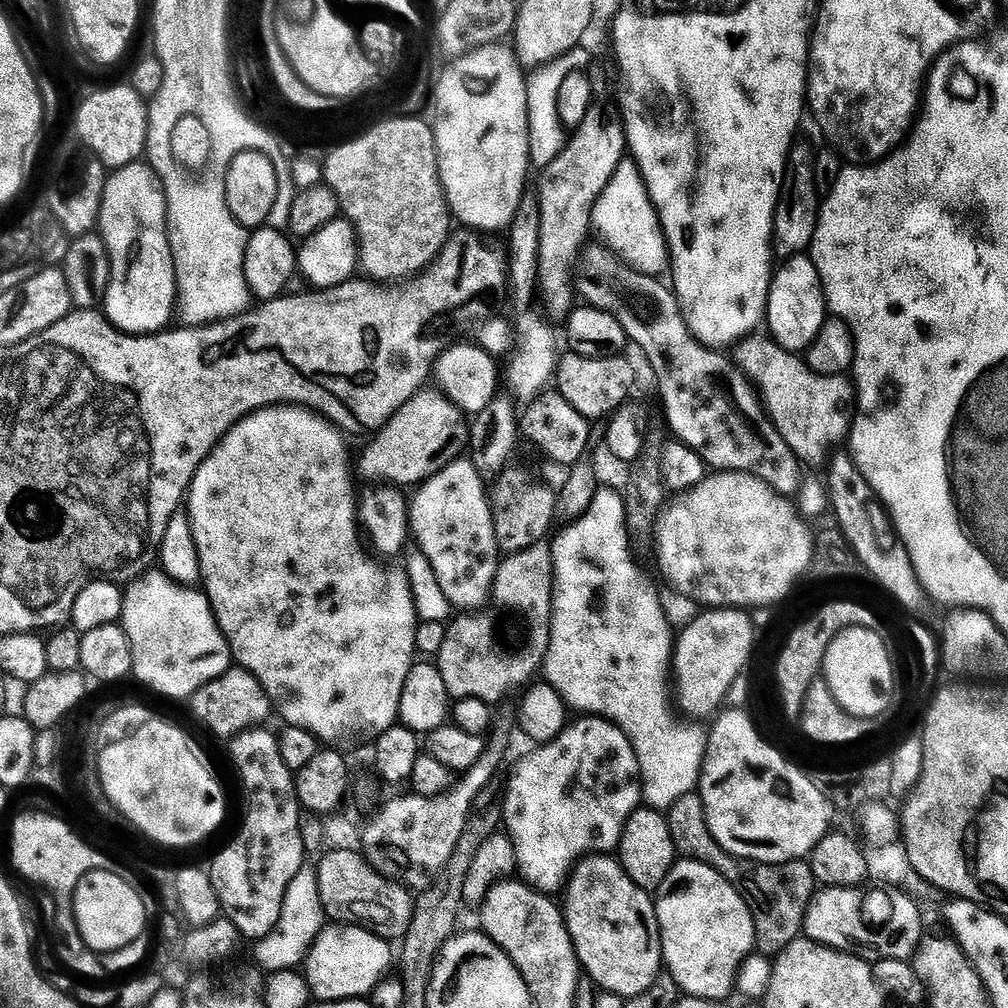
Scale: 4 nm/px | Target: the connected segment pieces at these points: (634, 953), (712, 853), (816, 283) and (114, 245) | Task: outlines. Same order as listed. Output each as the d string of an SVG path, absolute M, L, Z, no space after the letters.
M598 854L585 858L572 869L566 885L568 905L563 905L564 923L576 947L576 958L586 973L587 979L597 989L613 992L625 998L641 996L643 992L653 991L656 979L662 976L662 957L660 954L660 927L656 921L656 905L653 897L644 892L624 872L619 859L608 854Z
M696 792L678 798L678 802L667 809L666 815L670 838L674 838L677 853L718 870L718 874L725 876L746 902L750 918L754 922L757 953L774 958L782 950L786 950L790 942L801 939L805 910L818 888L812 865L807 859L791 860L785 864L756 864L752 860L740 860L722 850L710 834L704 803Z
M811 255L790 256L784 264L775 269L772 284L768 287L768 311L766 328L769 328L771 339L780 347L793 354L803 353L812 347L818 330L822 330L824 321L829 315L828 304L824 301L824 287L818 278Z
M147 162L115 169L102 194L98 234L104 239L112 273L102 311L114 327L133 336L163 331L177 305L176 271L168 241L168 207L160 175Z

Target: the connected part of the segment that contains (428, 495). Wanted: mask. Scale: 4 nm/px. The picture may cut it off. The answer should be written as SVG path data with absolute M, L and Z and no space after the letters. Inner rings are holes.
M461 458L454 461L453 464L447 464L436 476L431 476L423 484L419 485L415 489L416 497L413 498L412 504L410 500L410 516L412 512L412 532L416 535L416 540L420 543L423 559L427 560L431 564L434 574L438 578L438 586L440 587L440 595L445 601L448 600L454 607L460 608L461 613L464 614L476 614L481 611L480 608L488 599L493 599L494 589L496 586L496 570L498 567L498 561L501 559L502 553L498 545L496 545L496 535L494 534L494 522L492 521L492 505L489 497L486 495L486 484L482 479L481 474L477 471L475 464L471 459Z

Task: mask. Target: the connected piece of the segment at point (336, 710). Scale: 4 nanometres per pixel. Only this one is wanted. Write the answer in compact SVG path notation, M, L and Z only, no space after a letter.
M273 406L273 407L270 407L270 408L262 408L262 409L260 409L260 411L259 411L259 412L253 412L253 413L252 413L252 415L251 415L251 416L245 416L245 417L244 417L244 419L243 419L243 420L239 420L239 422L238 422L238 423L237 423L237 424L235 424L235 425L234 425L234 426L233 426L233 427L232 427L232 429L230 429L230 430L229 430L229 432L228 432L228 433L226 433L226 434L225 434L225 436L224 436L224 437L222 437L222 439L220 439L220 442L219 442L219 444L217 444L217 446L216 446L216 449L214 449L214 451L213 451L213 452L212 452L212 453L210 453L210 454L209 454L209 455L208 455L208 457L207 457L207 458L205 458L205 460L204 460L204 461L203 461L203 462L202 462L202 466L201 466L201 467L200 467L200 469L198 469L198 471L196 471L196 477L195 477L195 478L193 478L193 480L192 480L192 483L191 483L191 485L190 485L190 487L189 487L189 489L188 489L188 491L187 491L187 493L186 493L186 511L187 511L187 514L188 514L188 520L189 520L189 522L190 522L190 523L191 523L191 524L192 524L192 533L193 533L193 534L194 534L194 542L195 542L195 543L196 543L196 545L197 545L197 546L198 546L198 558L199 558L199 559L200 559L200 579L201 579L201 581L202 581L202 591L203 591L203 593L204 593L204 595L205 595L205 596L207 596L207 598L208 598L208 601L210 601L210 603L211 603L211 604L212 604L212 613L213 613L213 614L215 614L215 616L216 616L216 622L217 622L217 624L219 624L219 625L220 625L220 632L221 632L221 633L222 633L222 634L223 634L223 636L224 636L224 637L225 637L225 638L226 638L226 642L227 642L227 643L228 643L228 648L229 648L229 649L230 649L230 651L232 651L232 659L233 659L233 661L235 661L235 663L236 663L236 664L237 664L237 665L239 665L239 667L242 667L242 668L244 668L244 669L246 669L246 670L247 670L247 672L249 672L249 673L250 673L250 674L254 674L254 678L258 678L258 682L259 682L259 683L260 683L260 684L261 684L261 686L263 686L263 687L264 687L264 689L265 689L265 690L266 690L266 694L267 694L267 695L268 695L268 696L269 696L269 697L270 697L270 699L272 699L272 707L273 707L273 709L275 709L275 711L276 711L276 712L277 712L277 713L278 713L278 716L279 716L279 712L280 712L280 716L281 716L281 718L282 718L282 719L284 719L284 721L283 721L283 723L284 723L284 724L285 724L285 725L288 725L288 726L291 726L291 727L294 727L294 728L301 728L301 729L302 729L302 730L304 730L304 731L306 731L306 732L308 732L308 733L310 733L310 735L311 735L311 736L314 736L314 737L316 737L316 739L317 739L317 741L319 741L319 743L320 743L320 744L321 744L321 745L324 745L324 746L327 746L327 747L328 747L328 748L329 748L329 749L332 749L332 750L345 750L345 749L344 749L344 748L360 748L360 747L362 747L362 746L363 746L363 744L368 744L368 746L372 746L372 745L375 745L375 743L376 743L376 739L377 739L377 738L378 738L378 737L380 737L380 736L381 736L381 735L382 735L382 734L386 734L386 730L390 730L390 729L391 729L391 728L395 728L395 727L397 727L397 724L398 724L398 717L399 717L399 715L400 715L400 698L401 698L401 696L402 696L402 686L403 686L403 685L404 685L404 683L405 683L405 682L406 682L406 674L410 674L410 670L411 670L411 669L412 669L412 666L413 666L413 663L414 663L414 657L412 657L412 655L414 655L414 656L416 656L416 655L417 655L417 652L418 652L418 651L417 651L417 649L416 649L416 644L415 644L415 632L416 632L416 627L417 627L417 625L418 625L418 617L417 617L417 614L416 614L416 603L415 603L415 602L414 602L414 598L413 598L413 597L412 597L412 586L411 586L411 583L410 583L410 581L409 581L409 579L408 579L408 573L407 573L407 571L404 571L404 570L401 570L401 572L399 572L399 570L398 570L398 569L396 569L396 568L383 568L383 566L382 566L382 565L380 565L380 564L379 564L379 562L378 562L378 561L376 561L376 560L375 560L375 558L376 558L376 559L377 559L377 557L376 557L376 556L375 556L375 555L372 555L372 556L373 556L373 557L372 557L372 556L368 556L368 552L367 552L367 550L366 550L366 549L364 549L364 544L363 544L363 542L362 542L362 541L360 541L360 532L361 532L361 533L362 533L362 524L361 524L361 521L360 521L360 520L359 520L359 519L358 519L358 512L357 512L357 516L356 516L356 488L355 488L355 486L354 486L354 485L352 485L352 468L351 468L351 466L350 466L350 465L348 465L348 444L347 444L347 442L346 442L346 441L344 441L344 436L343 436L343 434L342 434L342 433L340 433L340 432L339 432L339 430L338 430L338 429L336 429L336 428L339 428L339 427L337 427L337 425L336 425L336 424L335 424L335 423L333 423L333 421L331 421L331 420L329 420L329 419L328 419L328 417L327 417L327 416L325 416L325 415L323 415L323 414L321 414L321 413L319 413L319 412L317 412L317 411L315 411L315 410L313 410L313 409L311 409L311 408L305 408L305 407L303 407L303 406Z

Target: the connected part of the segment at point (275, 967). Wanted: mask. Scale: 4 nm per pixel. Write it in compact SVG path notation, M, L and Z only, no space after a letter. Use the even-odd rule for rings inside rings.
M305 862L294 878L289 883L288 889L281 899L280 917L276 925L270 930L268 934L261 937L260 940L255 941L254 948L256 948L256 960L265 968L265 973L271 974L274 972L291 972L297 969L304 961L307 955L308 947L316 939L321 929L326 926L326 917L324 915L324 907L322 906L322 898L318 894L318 874L315 867L311 863Z

